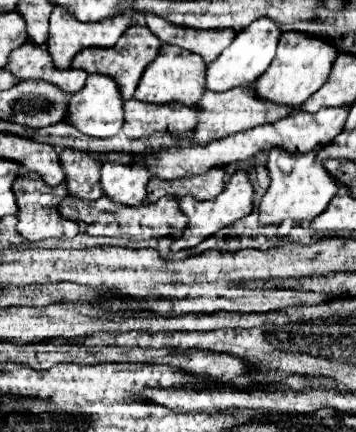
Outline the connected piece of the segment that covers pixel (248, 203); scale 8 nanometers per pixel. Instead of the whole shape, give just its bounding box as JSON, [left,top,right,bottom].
[170,171,254,251]

